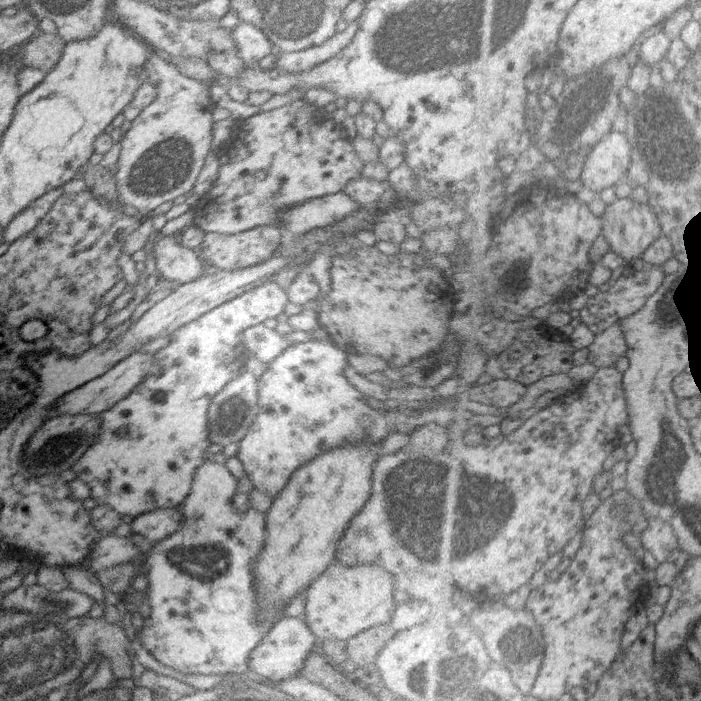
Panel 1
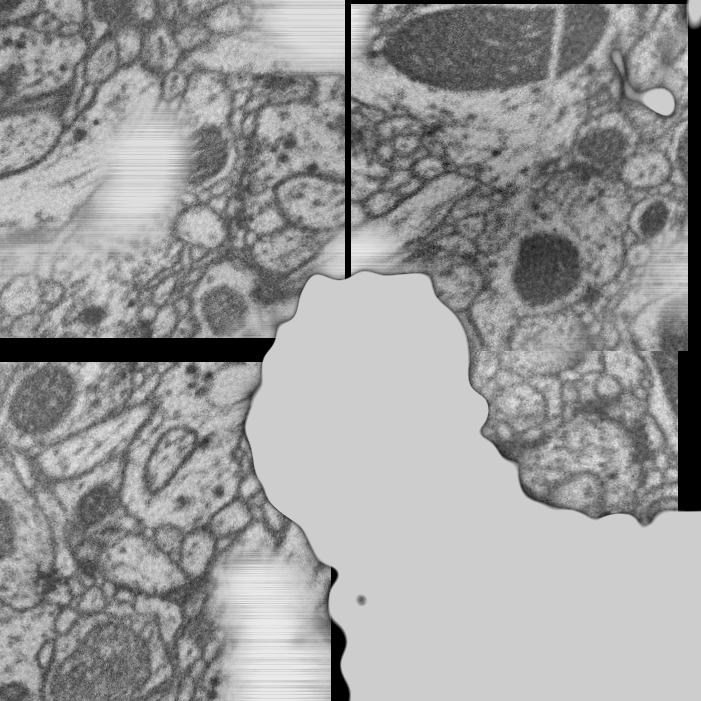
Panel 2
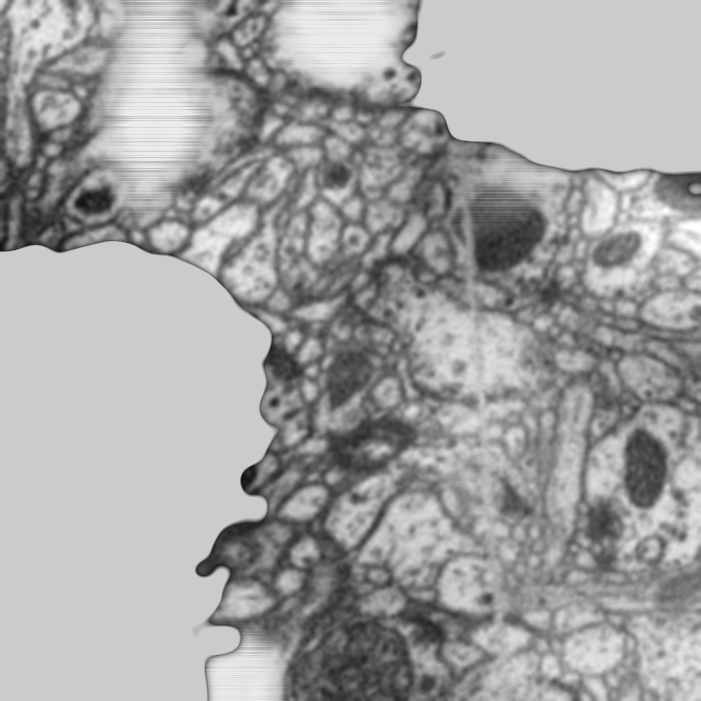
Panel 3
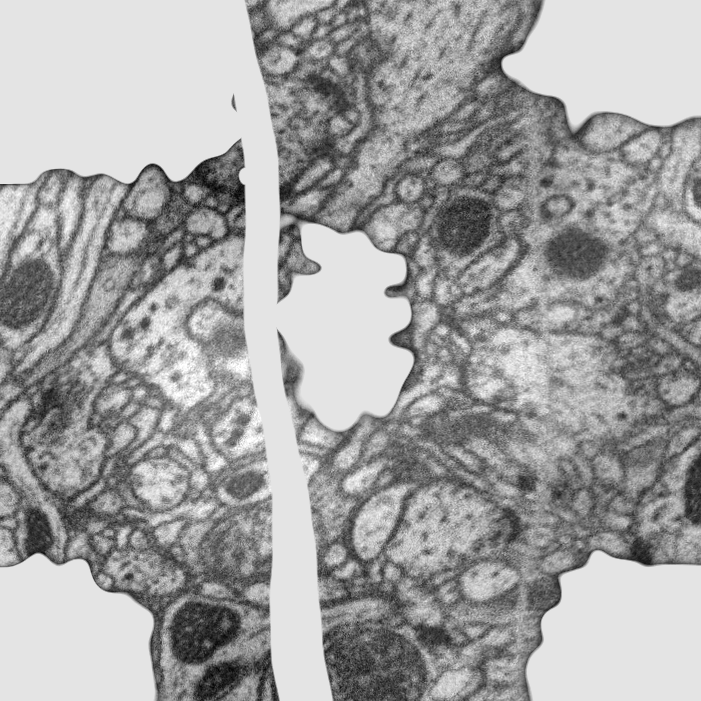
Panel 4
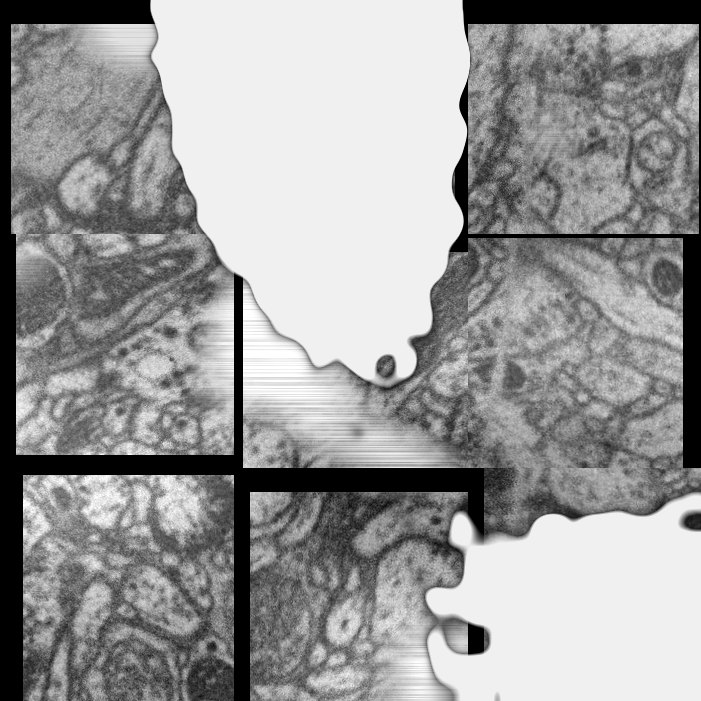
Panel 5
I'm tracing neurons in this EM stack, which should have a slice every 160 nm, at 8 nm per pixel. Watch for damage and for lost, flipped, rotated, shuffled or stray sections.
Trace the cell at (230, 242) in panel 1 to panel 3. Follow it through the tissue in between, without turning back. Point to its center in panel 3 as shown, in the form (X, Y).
(250, 277)

